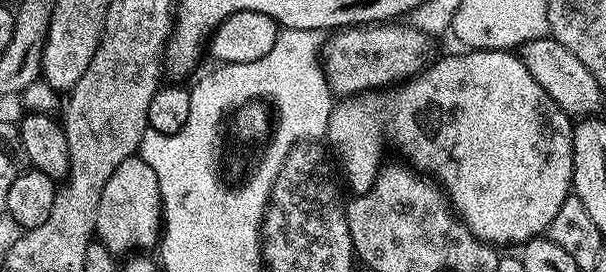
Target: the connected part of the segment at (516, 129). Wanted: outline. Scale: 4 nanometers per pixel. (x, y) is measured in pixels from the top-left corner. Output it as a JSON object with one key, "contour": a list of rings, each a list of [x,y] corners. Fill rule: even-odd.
{"contour":[[[473,49],[461,53],[436,59],[421,74],[393,89],[364,91],[343,98],[332,109],[324,139],[338,154],[346,174],[345,186],[350,186],[351,192],[370,191],[379,182],[378,166],[387,139],[404,158],[437,181],[476,238],[491,245],[521,245],[549,232],[552,217],[572,194],[572,119],[536,85],[517,54]]]}

